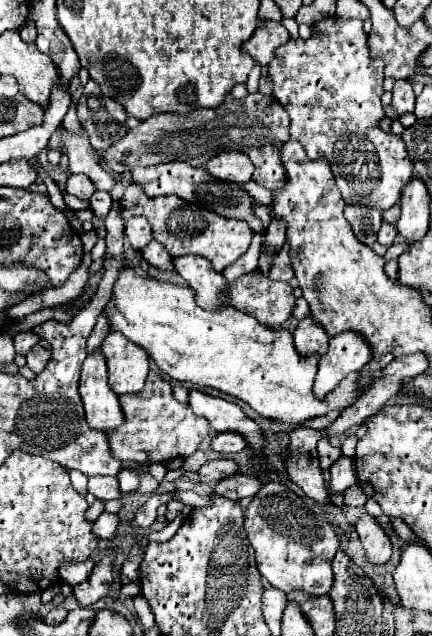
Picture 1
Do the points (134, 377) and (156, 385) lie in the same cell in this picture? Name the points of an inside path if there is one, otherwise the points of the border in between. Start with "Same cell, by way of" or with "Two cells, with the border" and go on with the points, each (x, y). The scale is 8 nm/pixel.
Two cells, with the border (119, 396), (138, 393), (139, 391), (141, 391), (141, 389), (143, 389), (144, 387), (147, 375), (150, 371)

